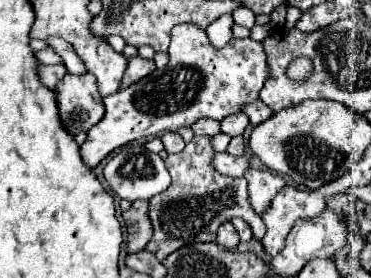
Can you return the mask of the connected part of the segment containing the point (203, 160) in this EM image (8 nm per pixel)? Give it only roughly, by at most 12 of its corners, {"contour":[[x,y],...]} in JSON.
{"contour":[[210,136],[166,158],[146,250],[160,262],[234,216],[266,232],[246,180],[214,170]]}

